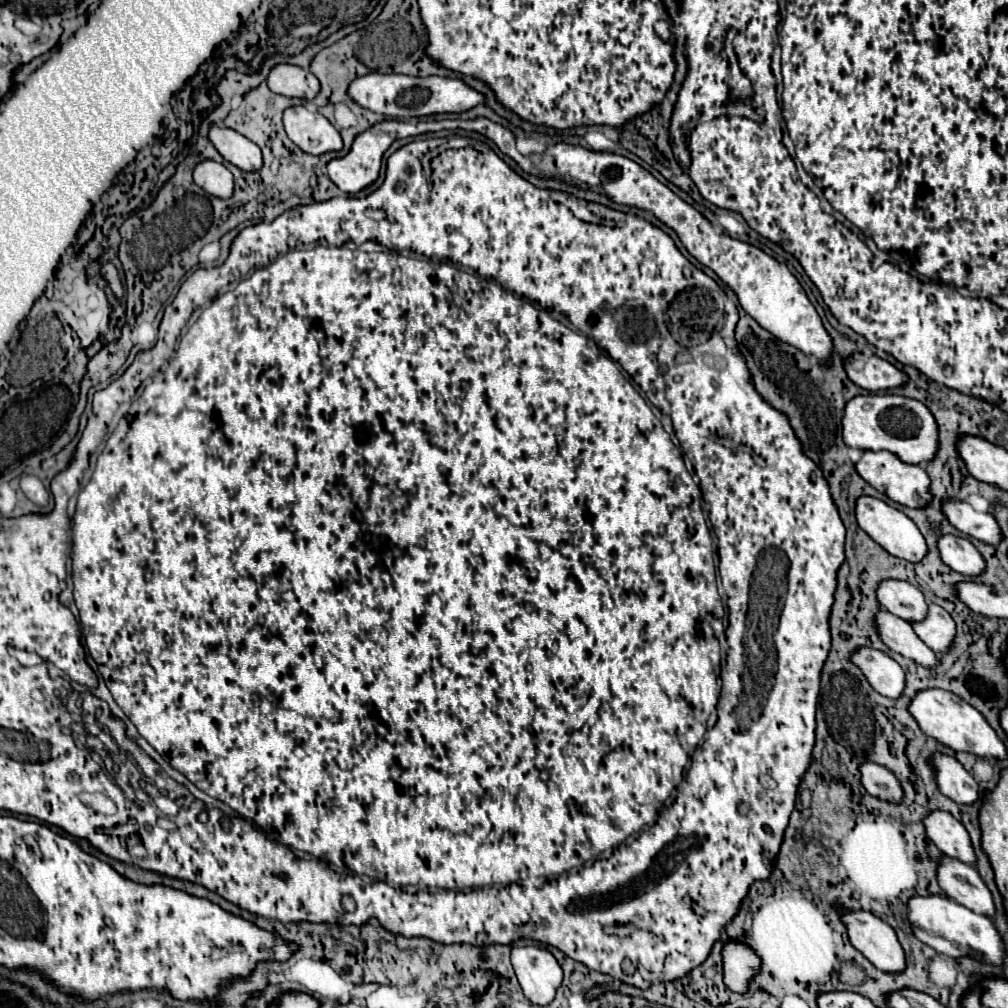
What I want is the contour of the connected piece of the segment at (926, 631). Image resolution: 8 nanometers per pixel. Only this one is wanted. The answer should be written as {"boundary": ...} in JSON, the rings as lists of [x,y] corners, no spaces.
{"boundary":[[[928,602],[928,614],[926,614],[926,618],[918,620],[918,622],[910,622],[910,626],[914,628],[916,636],[928,648],[932,648],[936,654],[946,652],[950,648],[950,644],[952,644],[954,620],[938,604]]]}

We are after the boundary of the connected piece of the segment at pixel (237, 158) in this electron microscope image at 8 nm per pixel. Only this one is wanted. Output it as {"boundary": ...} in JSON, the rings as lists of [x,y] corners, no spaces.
{"boundary":[[[210,124],[208,138],[214,144],[214,148],[222,154],[224,160],[238,166],[240,170],[256,170],[262,164],[260,148],[250,142],[240,132],[226,128],[222,124]]]}

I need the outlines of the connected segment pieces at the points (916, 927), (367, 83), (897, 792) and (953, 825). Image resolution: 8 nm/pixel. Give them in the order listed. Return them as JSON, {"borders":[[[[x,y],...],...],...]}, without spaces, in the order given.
{"borders":[[[[938,894],[936,896],[912,896],[908,900],[908,920],[912,924],[914,936],[920,942],[932,946],[940,954],[946,954],[950,958],[968,954],[968,956],[982,958],[990,964],[1002,962],[1004,944],[998,932],[994,930],[990,918],[984,914],[976,914],[946,896],[938,896]]],[[[366,74],[356,78],[348,86],[348,96],[362,108],[394,116],[394,118],[420,118],[432,114],[460,114],[474,108],[478,102],[484,100],[482,94],[468,88],[462,80],[456,78],[442,78],[442,76],[400,76],[400,74]]],[[[866,760],[866,762],[860,764],[858,770],[860,770],[862,786],[866,788],[866,792],[870,796],[890,800],[890,802],[896,802],[896,800],[902,798],[902,788],[900,788],[898,780],[884,766]]],[[[932,810],[924,816],[924,828],[928,838],[950,858],[958,858],[966,864],[974,864],[976,856],[970,844],[970,836],[960,820],[946,810]]]]}

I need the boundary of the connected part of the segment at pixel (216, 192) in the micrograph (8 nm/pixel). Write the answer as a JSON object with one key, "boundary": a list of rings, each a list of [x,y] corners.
{"boundary":[[[214,160],[198,162],[194,168],[194,182],[212,196],[220,196],[220,198],[232,196],[232,188],[234,188],[232,174],[220,162]]]}

